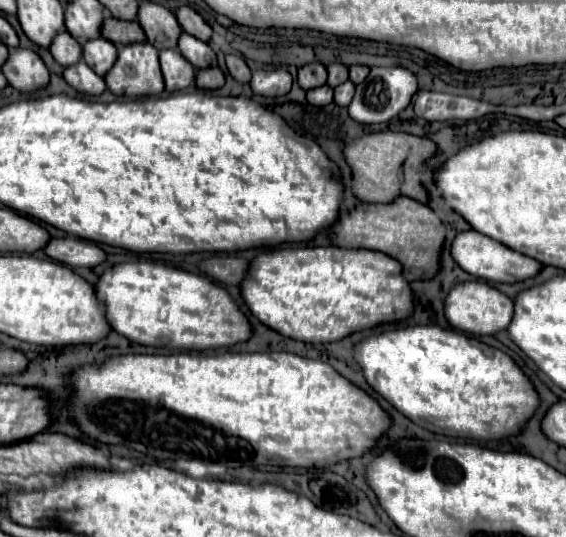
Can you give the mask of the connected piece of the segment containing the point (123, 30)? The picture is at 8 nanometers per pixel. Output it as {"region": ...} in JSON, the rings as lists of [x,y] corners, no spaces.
{"region":[[[105,19],[101,35],[109,39],[115,45],[131,45],[131,43],[143,43],[147,41],[143,29],[139,23],[129,21],[117,21],[117,19]]]}

